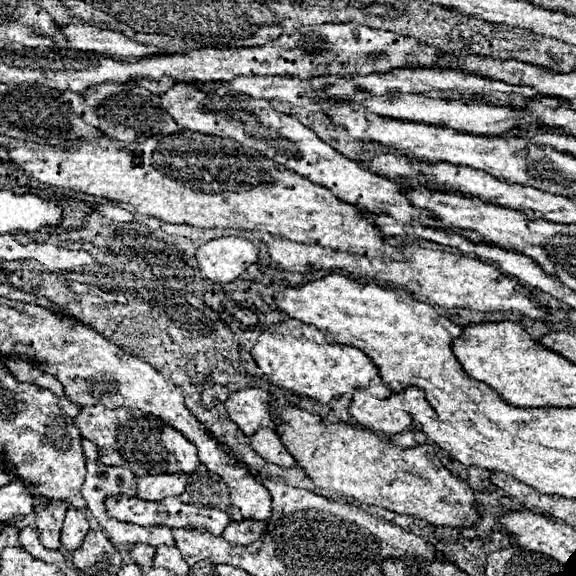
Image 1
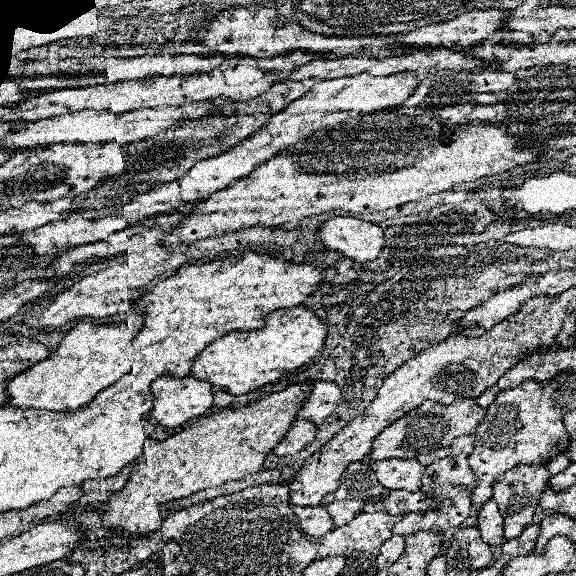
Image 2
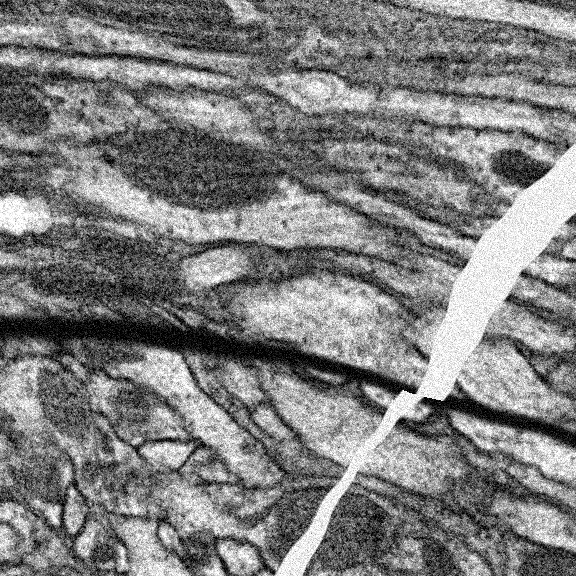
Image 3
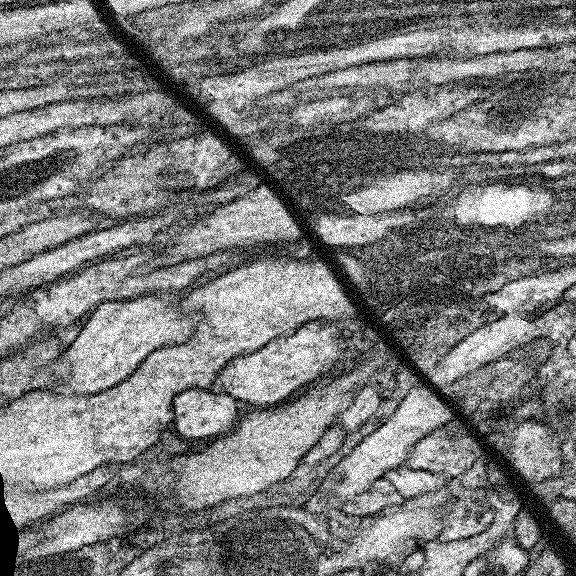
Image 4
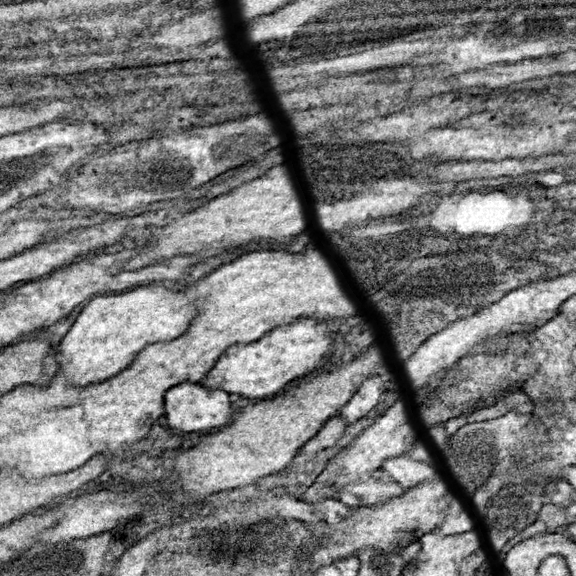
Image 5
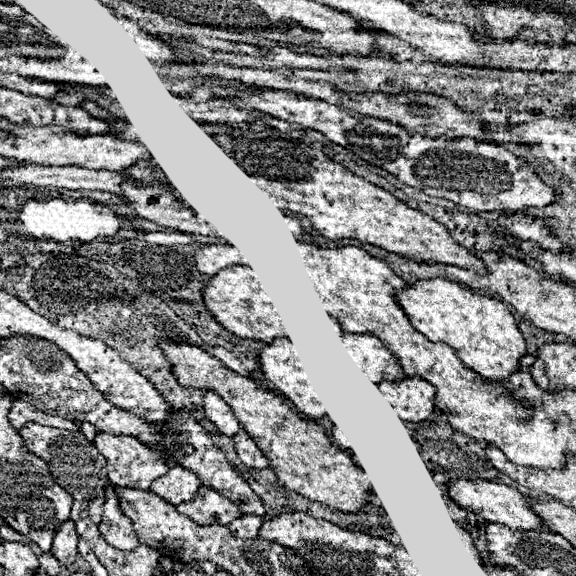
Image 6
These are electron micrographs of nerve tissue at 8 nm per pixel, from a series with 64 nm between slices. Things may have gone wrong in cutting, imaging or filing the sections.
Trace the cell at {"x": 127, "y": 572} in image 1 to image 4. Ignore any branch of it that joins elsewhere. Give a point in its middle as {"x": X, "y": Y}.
{"x": 473, "y": 574}

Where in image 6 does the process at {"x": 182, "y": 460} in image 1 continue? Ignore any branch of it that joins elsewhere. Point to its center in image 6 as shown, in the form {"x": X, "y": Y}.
{"x": 131, "y": 465}

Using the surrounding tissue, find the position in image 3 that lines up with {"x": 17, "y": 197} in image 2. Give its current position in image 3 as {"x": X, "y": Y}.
{"x": 575, "y": 223}

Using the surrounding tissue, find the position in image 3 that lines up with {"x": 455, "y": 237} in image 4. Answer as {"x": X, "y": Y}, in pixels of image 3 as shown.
{"x": 74, "y": 246}

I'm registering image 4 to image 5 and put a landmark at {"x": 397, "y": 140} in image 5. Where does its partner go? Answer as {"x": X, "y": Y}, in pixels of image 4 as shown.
{"x": 395, "y": 133}

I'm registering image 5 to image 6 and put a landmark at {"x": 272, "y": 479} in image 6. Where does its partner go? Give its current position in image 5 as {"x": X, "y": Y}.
{"x": 300, "y": 460}

